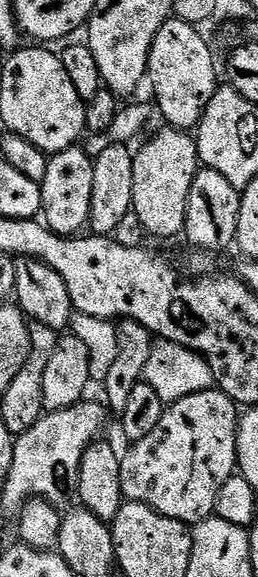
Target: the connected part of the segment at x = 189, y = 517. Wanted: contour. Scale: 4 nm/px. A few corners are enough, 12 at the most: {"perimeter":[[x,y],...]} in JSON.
{"perimeter":[[170,403],[120,457],[121,488],[204,522],[237,473],[240,407]]}

